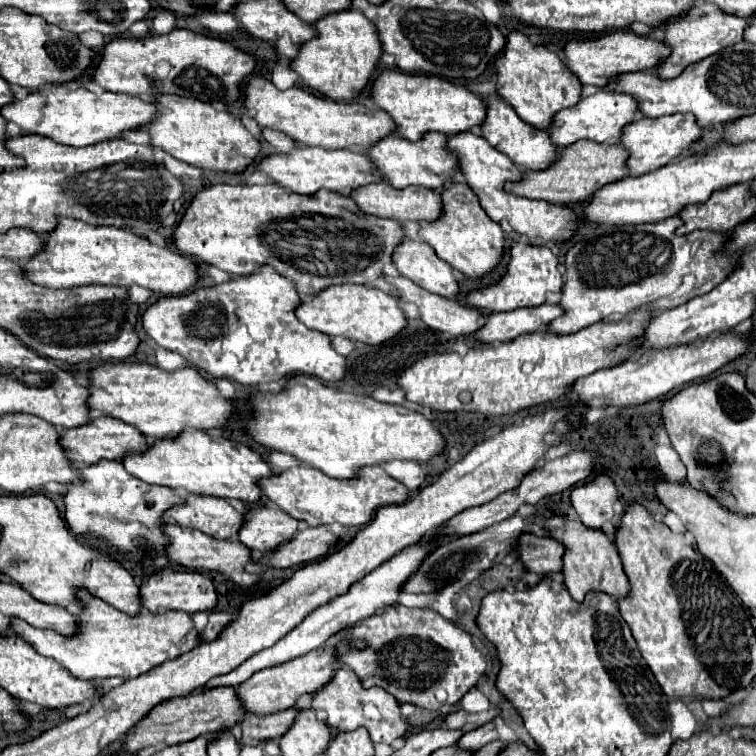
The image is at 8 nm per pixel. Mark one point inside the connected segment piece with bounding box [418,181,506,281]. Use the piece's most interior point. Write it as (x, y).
(465, 237)

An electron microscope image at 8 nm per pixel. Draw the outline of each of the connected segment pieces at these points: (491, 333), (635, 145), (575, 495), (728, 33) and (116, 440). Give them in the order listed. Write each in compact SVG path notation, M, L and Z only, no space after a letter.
M540 305L540 307L526 307L526 309L516 309L516 311L506 311L506 313L492 313L486 317L486 325L474 335L476 341L494 345L494 343L506 343L516 339L518 335L524 333L534 333L540 331L542 327L546 329L550 321L560 317L564 309L560 305Z
M676 113L676 115L664 115L656 119L642 117L630 125L624 127L620 143L630 151L630 157L626 161L630 175L642 175L650 173L654 169L660 169L662 165L668 165L680 155L686 155L694 143L698 143L704 135L704 129L694 121L694 115L690 113Z
M604 473L592 483L572 489L572 507L588 529L602 529L606 523L612 523L616 501L618 491L612 479Z
M700 3L694 9L690 9L690 13L686 17L680 17L676 21L666 23L666 37L664 43L668 43L672 47L672 55L656 69L656 73L660 77L672 79L678 77L682 73L682 69L686 69L688 65L692 65L694 61L702 61L702 57L710 57L712 53L718 53L720 49L726 47L724 41L728 41L728 45L734 45L738 41L742 41L744 37L744 29L748 27L748 19L742 17L734 17L730 13L724 13L718 5L714 3Z
M98 417L92 419L88 425L84 427L76 427L76 429L68 429L62 433L62 447L66 451L66 455L70 457L70 461L82 469L82 467L90 467L96 465L102 459L110 459L110 461L122 461L126 455L132 453L144 453L150 443L146 441L144 433L140 433L136 427L114 419L114 417Z

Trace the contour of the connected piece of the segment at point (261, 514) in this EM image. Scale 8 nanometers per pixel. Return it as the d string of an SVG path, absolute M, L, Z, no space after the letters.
M252 507L238 533L240 543L252 551L270 553L292 541L298 531L298 521L276 507Z

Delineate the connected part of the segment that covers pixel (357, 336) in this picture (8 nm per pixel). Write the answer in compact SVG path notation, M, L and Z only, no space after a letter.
M334 285L314 295L310 303L302 303L296 309L296 317L314 331L322 331L332 337L346 337L352 341L362 341L366 345L382 345L384 341L400 335L408 319L398 305L398 299L368 285Z

